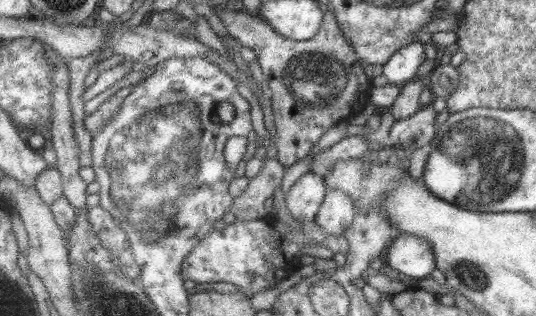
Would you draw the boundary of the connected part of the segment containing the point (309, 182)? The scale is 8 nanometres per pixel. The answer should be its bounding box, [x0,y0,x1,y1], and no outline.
[280,170,327,224]

